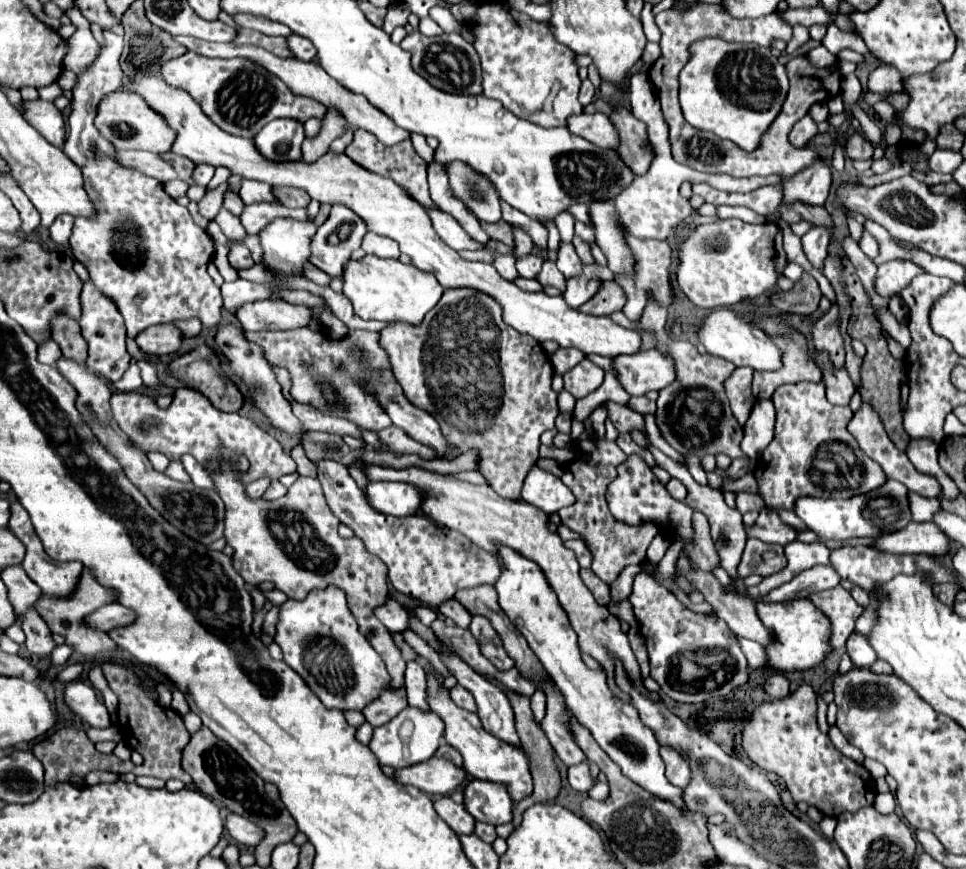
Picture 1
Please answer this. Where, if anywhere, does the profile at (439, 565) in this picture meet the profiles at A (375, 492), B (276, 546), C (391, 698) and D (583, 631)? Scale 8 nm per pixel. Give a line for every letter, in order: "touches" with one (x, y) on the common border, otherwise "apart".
A: touches (385, 513)
B: touches (377, 556)
C: apart
D: touches (455, 530)

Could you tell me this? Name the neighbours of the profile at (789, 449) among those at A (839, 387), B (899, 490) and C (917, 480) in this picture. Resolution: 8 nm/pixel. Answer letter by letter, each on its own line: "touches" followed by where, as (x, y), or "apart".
A: touches (828, 400)
B: touches (838, 498)
C: touches (862, 449)

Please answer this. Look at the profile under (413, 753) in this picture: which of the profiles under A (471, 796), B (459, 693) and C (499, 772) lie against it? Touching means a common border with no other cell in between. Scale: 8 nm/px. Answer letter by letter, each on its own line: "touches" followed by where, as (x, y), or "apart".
A: apart
B: apart
C: touches (442, 722)

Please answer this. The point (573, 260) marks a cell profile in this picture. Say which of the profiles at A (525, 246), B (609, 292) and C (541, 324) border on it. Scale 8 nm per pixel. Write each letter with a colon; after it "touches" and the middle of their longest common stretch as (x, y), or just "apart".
A: apart
B: apart
C: apart

